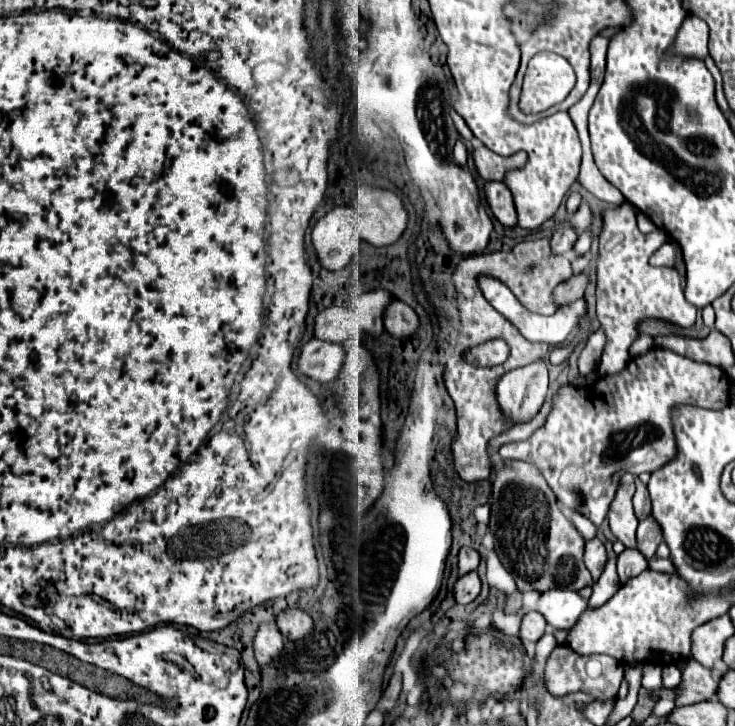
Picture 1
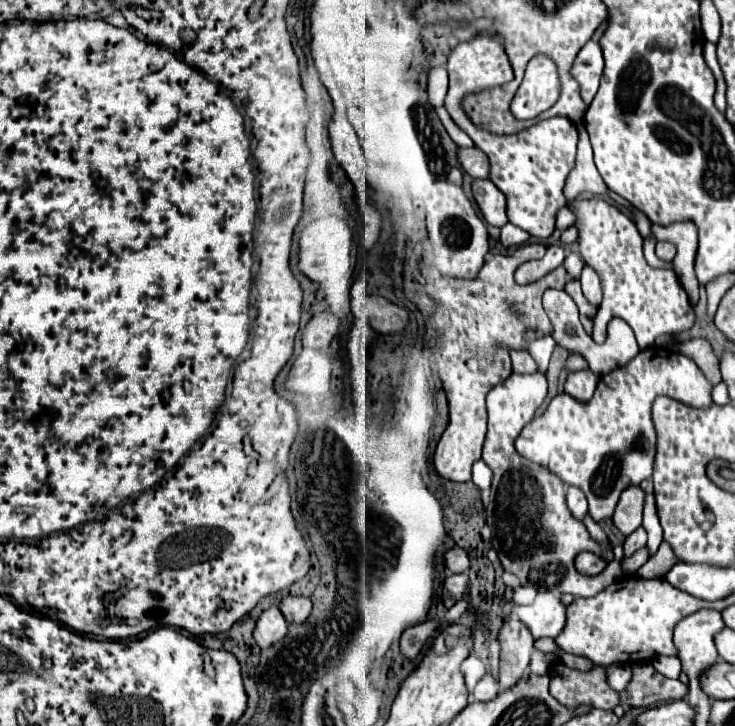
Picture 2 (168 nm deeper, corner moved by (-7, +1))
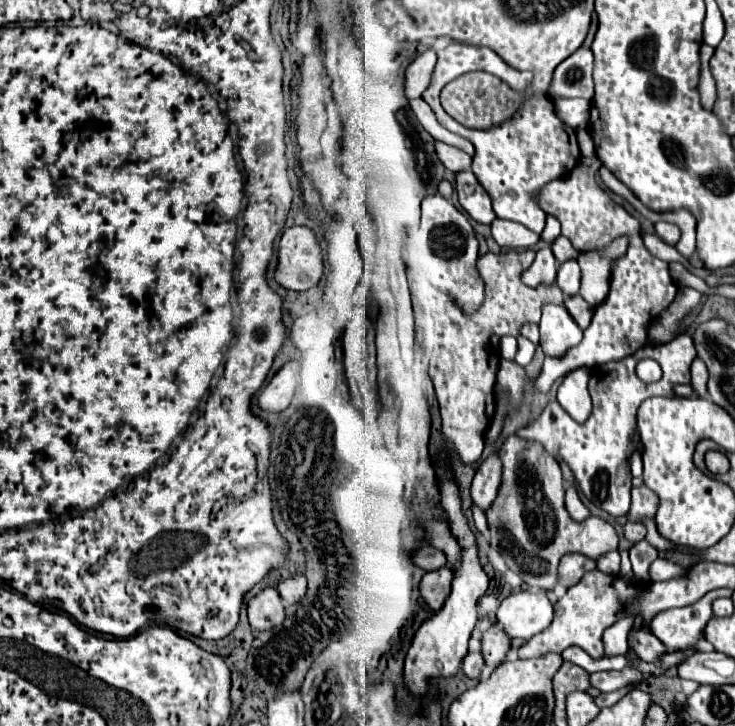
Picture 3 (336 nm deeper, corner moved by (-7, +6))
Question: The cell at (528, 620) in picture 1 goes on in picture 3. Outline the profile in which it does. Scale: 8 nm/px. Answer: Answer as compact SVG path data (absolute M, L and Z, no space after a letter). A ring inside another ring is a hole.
M489 626L483 634L481 634L481 654L485 664L489 666L497 666L505 660L505 654L509 650L509 636L497 626Z

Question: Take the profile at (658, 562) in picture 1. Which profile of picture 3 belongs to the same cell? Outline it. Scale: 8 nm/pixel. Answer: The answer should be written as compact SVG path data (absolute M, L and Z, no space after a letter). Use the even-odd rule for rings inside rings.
M657 558L649 566L649 578L653 582L657 582L657 580L669 580L669 578L675 578L675 576L681 576L681 574L685 574L685 568L681 568L677 564L671 564L667 560L661 560L661 558Z

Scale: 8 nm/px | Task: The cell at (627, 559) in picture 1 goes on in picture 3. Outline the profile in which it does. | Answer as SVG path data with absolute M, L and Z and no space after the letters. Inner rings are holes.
M627 522L623 528L625 528L625 538L629 542L639 542L645 538L645 526L641 522Z

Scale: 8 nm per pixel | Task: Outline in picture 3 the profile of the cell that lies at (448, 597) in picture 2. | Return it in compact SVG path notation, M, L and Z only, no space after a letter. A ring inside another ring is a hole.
M443 566L441 570L433 570L433 572L427 572L423 578L421 578L421 584L419 584L419 592L425 600L425 604L431 608L431 610L439 610L449 594L449 588L451 588L451 570L447 566Z

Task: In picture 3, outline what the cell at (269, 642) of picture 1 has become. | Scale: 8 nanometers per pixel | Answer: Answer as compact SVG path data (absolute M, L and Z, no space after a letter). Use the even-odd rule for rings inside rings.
M271 586L257 592L249 600L247 610L249 610L249 624L255 632L269 630L273 626L279 626L285 620L285 608L281 604L279 592Z

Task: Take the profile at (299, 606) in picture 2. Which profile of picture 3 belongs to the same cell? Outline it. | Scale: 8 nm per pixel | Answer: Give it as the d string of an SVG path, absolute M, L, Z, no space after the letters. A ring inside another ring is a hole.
M295 574L287 580L281 580L279 586L277 586L281 598L287 602L287 604L297 604L305 592L307 592L307 580L303 574Z

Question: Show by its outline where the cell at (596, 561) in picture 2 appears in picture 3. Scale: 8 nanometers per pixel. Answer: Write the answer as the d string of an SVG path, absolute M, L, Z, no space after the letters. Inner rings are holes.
M567 554L565 558L561 558L561 566L559 566L559 584L563 588L573 586L581 574L585 574L587 570L593 570L595 562L587 556L581 554Z

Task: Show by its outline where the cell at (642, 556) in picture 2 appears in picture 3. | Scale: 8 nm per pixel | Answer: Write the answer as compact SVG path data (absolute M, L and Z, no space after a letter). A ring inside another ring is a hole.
M609 552L605 554L605 558L597 558L597 568L605 574L615 576L619 572L619 552Z

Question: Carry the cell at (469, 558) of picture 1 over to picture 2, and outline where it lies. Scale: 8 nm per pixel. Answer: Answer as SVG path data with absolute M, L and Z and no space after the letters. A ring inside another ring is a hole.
M453 547L453 549L445 555L445 565L447 565L447 569L451 569L453 573L467 573L469 567L471 567L471 561L469 561L469 555L467 555L465 549Z

